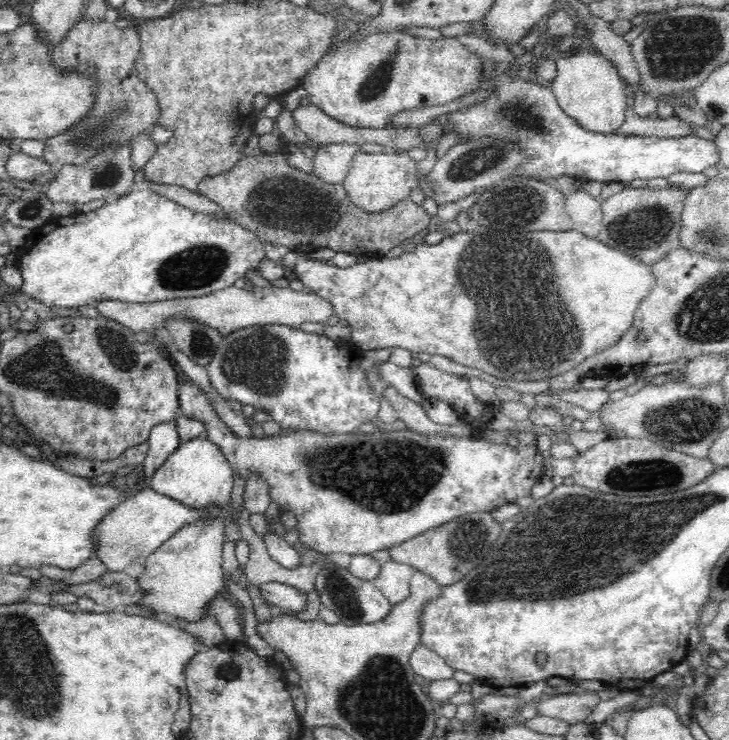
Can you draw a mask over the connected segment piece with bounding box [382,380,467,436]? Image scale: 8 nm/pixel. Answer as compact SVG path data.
M384 383L384 394L392 404L394 411L398 414L398 419L404 422L408 430L424 436L434 436L434 434L462 435L467 432L462 425L448 425L434 422L430 419L422 407L414 401L402 396L391 384Z

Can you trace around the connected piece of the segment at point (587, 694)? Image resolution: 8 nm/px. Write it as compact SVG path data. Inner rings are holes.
M575 691L544 696L537 702L538 714L574 724L582 722L595 711L600 697L594 691Z

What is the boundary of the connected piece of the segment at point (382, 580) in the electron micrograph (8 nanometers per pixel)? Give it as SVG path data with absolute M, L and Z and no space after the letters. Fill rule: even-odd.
M390 559L381 564L380 572L374 578L373 585L393 605L398 604L410 596L410 580L414 573L415 570L410 565Z

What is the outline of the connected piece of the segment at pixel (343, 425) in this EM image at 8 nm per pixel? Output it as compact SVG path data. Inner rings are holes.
M267 325L238 330L223 338L207 371L214 390L242 405L251 405L272 416L283 431L302 429L322 434L352 433L360 425L374 422L380 410L380 397L375 394L362 370L361 350L350 342L330 340L326 335L307 334L285 325Z

